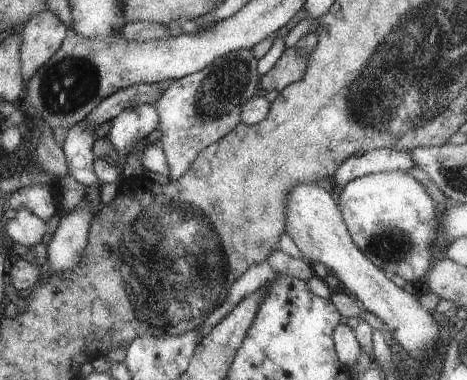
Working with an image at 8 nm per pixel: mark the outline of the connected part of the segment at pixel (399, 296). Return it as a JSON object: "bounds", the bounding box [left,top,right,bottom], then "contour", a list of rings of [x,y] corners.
{"bounds":[284,184,439,358],"contour":[[[299,184],[295,192],[289,192],[289,198],[285,198],[284,232],[299,247],[304,260],[311,265],[315,262],[325,264],[329,273],[337,275],[345,288],[363,302],[366,310],[383,320],[397,352],[409,352],[413,358],[421,358],[423,352],[435,344],[439,326],[435,324],[431,312],[423,308],[413,294],[395,286],[381,267],[353,242],[344,215],[329,192],[321,190],[317,184]]]}

